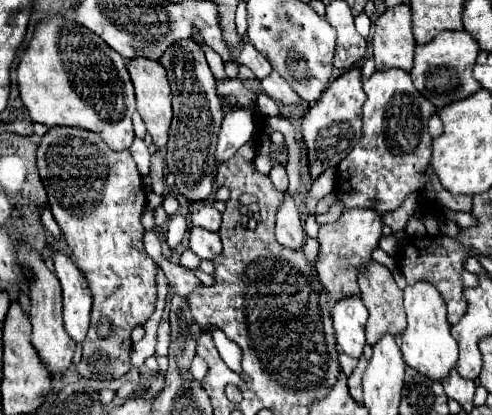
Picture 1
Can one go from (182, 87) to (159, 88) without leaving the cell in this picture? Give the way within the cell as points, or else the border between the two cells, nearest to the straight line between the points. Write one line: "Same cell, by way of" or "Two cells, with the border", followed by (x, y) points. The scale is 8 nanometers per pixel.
Two cells, with the border (159, 61), (165, 67), (167, 78), (169, 79), (169, 84), (172, 90), (172, 122), (170, 125), (168, 142), (166, 145), (166, 149), (164, 151)

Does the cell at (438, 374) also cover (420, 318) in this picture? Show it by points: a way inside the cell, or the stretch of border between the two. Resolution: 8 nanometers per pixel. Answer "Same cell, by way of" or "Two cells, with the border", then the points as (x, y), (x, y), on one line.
Same cell, by way of (431, 346)

